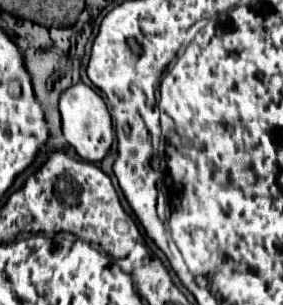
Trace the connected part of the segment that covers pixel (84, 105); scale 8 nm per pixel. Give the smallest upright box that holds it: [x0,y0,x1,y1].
[58,82,114,162]

